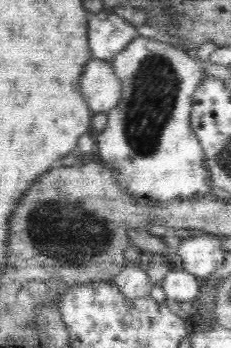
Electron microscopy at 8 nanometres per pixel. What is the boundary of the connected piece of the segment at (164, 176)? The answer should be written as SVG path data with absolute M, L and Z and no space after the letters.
M143 36L133 39L121 52L113 55L110 62L122 83L122 93L120 101L107 113L106 127L93 137L101 163L118 172L118 182L128 194L151 203L151 207L178 198L212 195L214 185L205 166L205 155L189 124L193 95L206 77L202 62L179 47Z

